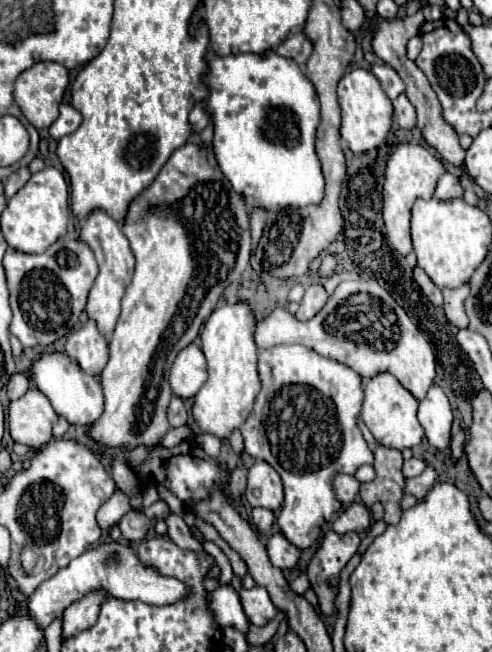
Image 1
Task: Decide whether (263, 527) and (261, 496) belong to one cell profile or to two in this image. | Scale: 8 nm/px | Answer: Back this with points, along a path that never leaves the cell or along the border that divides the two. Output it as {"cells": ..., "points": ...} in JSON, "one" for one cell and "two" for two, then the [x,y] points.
{"cells":"two","points":[[249,509],[261,507],[263,509],[270,509],[271,511],[277,513]]}

